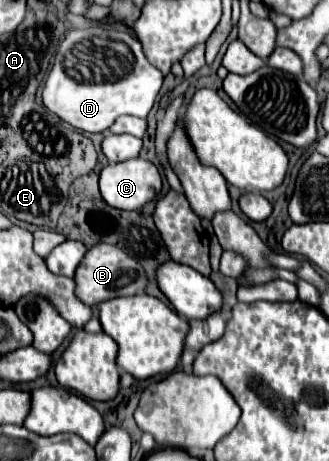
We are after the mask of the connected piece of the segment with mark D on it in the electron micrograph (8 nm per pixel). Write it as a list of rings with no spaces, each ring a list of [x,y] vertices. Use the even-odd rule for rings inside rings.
[[[68,29],[60,47],[54,55],[54,65],[46,77],[42,89],[42,103],[62,121],[70,123],[76,129],[86,133],[102,133],[106,131],[118,115],[134,115],[146,117],[156,101],[156,95],[162,87],[162,73],[148,63],[142,53],[142,45],[138,39],[130,37],[126,31],[104,31],[104,29]],[[76,45],[96,45],[96,71],[106,71],[106,81],[102,83],[86,83],[76,81],[68,75],[64,61],[74,55]]]

